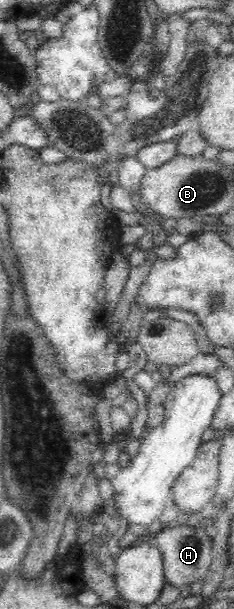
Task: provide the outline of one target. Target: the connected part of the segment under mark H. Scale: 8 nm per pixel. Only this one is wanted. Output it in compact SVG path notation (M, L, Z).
M172 524L165 527L159 535L154 536L152 541L162 553L164 580L168 585L181 591L184 587L190 587L207 575L213 559L213 542L210 542L206 536L204 527Z

